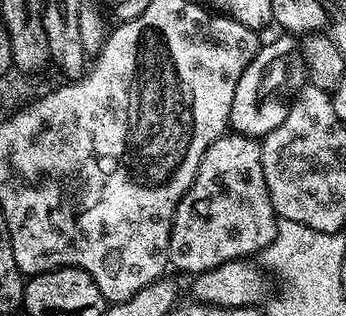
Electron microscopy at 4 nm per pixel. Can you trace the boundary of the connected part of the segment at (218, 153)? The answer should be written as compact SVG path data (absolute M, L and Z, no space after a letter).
M225 133L206 149L190 189L178 201L170 229L168 262L195 277L231 259L255 256L276 236L277 222L262 173L260 143L248 135Z

